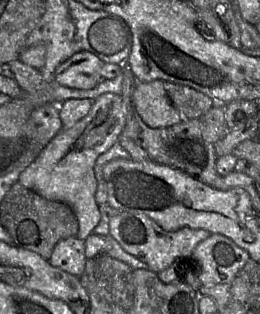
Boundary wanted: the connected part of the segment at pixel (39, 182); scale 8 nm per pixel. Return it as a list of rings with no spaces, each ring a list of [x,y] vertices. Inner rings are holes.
[[[102,94],[93,101],[92,108],[84,118],[71,127],[63,127],[19,176],[18,181],[25,188],[46,199],[64,202],[72,208],[79,223],[77,238],[83,241],[100,221],[99,205],[95,200],[95,162],[99,155],[119,141],[125,125],[121,95]]]

